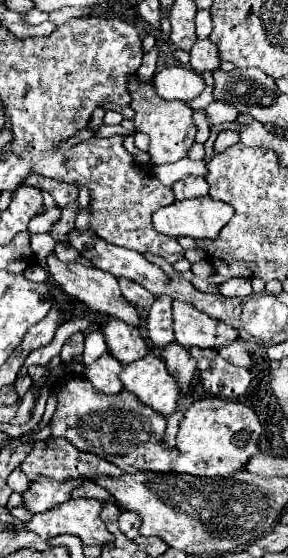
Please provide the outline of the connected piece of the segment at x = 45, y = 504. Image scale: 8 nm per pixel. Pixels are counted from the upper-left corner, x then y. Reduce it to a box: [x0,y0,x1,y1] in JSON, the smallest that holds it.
[23,480,83,514]

